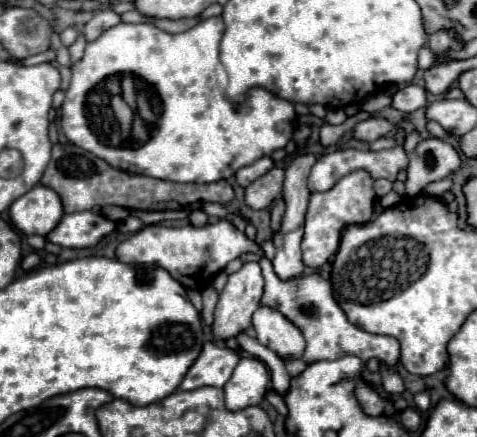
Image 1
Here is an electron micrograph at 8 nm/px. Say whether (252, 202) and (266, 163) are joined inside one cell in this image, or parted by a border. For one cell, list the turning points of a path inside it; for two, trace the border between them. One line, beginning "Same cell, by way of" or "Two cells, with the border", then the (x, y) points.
Two cells, with the border (242, 190), (247, 188), (251, 182), (258, 180), (263, 174), (269, 172), (274, 166)

